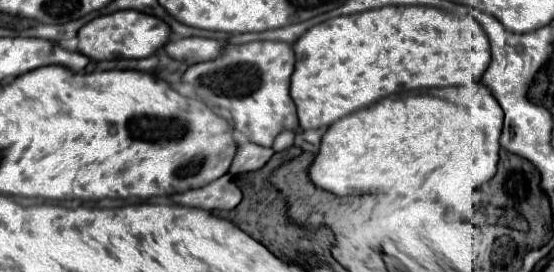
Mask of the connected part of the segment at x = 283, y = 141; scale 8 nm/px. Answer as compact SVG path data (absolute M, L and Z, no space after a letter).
M291 131L279 133L279 137L275 139L275 151L285 151L285 149L289 149L289 147L293 145L293 141L295 141L295 135L297 135L297 133L291 133Z

